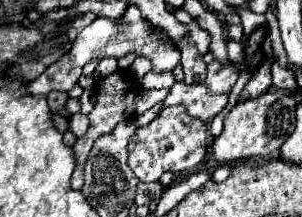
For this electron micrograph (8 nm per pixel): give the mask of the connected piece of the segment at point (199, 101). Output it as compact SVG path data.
M176 82L170 88L164 106L176 106L176 104L184 104L192 116L200 118L202 122L208 122L216 114L220 114L222 108L228 104L228 94L210 94L204 84L186 86L182 82Z

